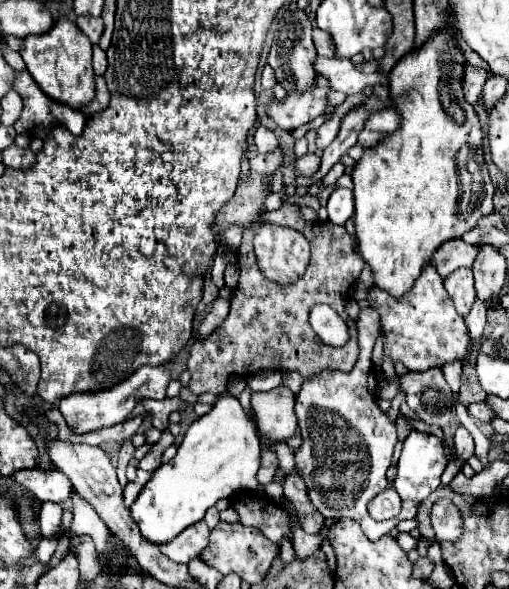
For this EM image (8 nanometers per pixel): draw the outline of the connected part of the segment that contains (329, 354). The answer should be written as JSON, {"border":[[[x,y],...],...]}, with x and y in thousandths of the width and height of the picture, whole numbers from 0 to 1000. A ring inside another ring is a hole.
{"border":[[[556,346],[540,360],[521,360],[509,370],[513,380],[552,380],[587,390],[611,414],[611,448],[591,475],[580,482],[548,486],[517,472],[497,438],[493,407],[501,384],[477,394],[470,418],[470,482],[454,506],[454,526],[442,547],[403,577],[383,577],[371,591],[367,628],[375,632],[371,662],[383,669],[415,666],[422,672],[442,666],[454,638],[493,642],[513,628],[583,628],[595,642],[623,638],[631,628],[690,628],[701,615],[701,560],[697,547],[678,533],[674,520],[686,506],[690,486],[705,475],[713,458],[713,438],[701,424],[697,404],[674,384],[650,384],[650,377],[603,380],[587,367],[587,350]],[[619,516],[650,520],[682,550],[694,550],[678,587],[639,587],[631,574],[607,553],[607,526]]]}

